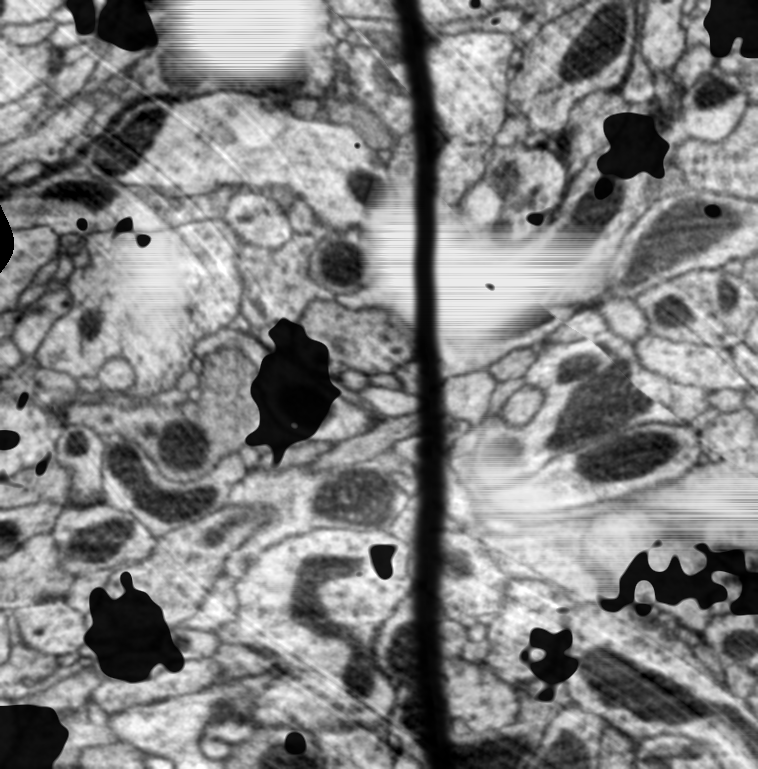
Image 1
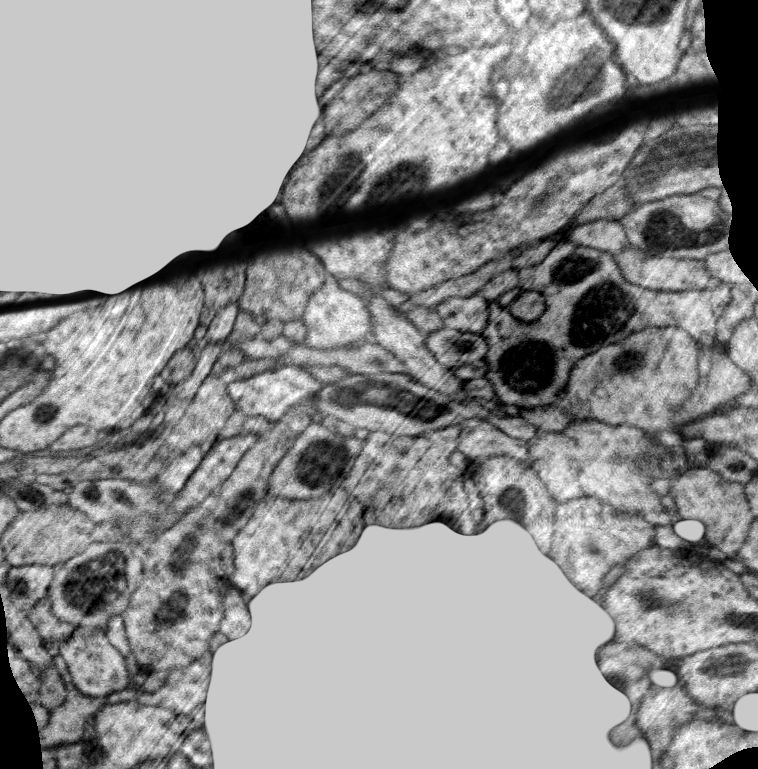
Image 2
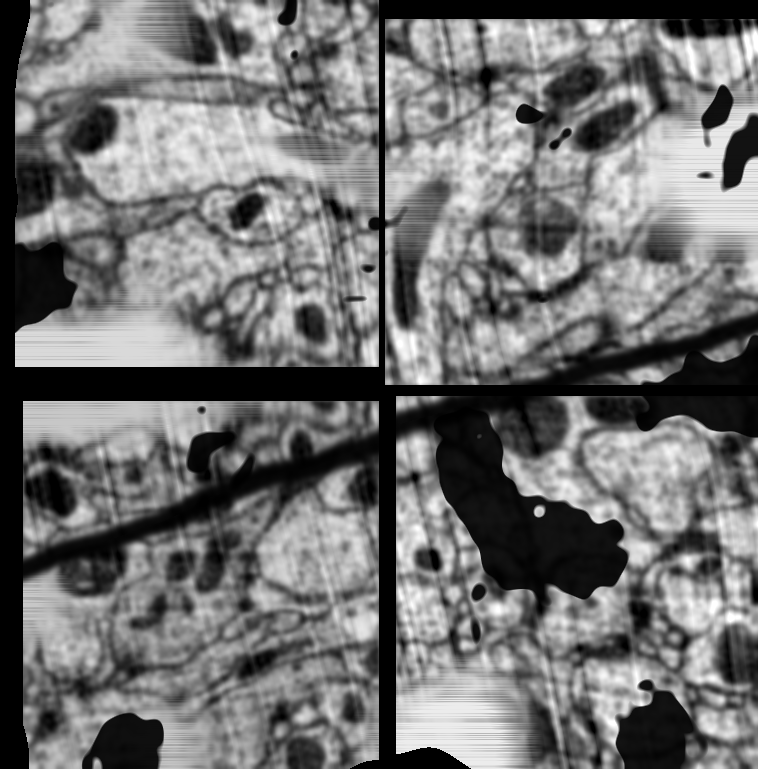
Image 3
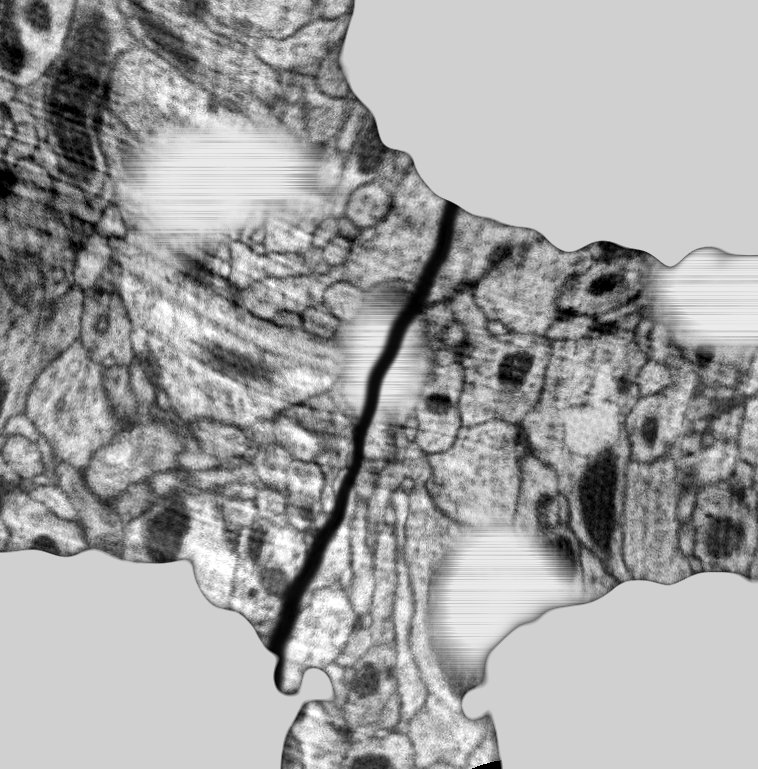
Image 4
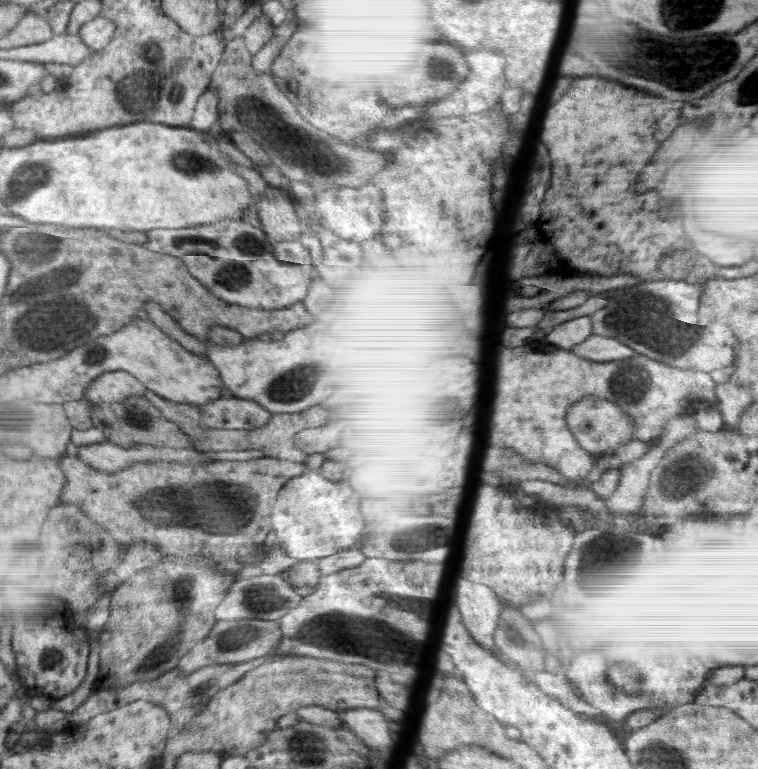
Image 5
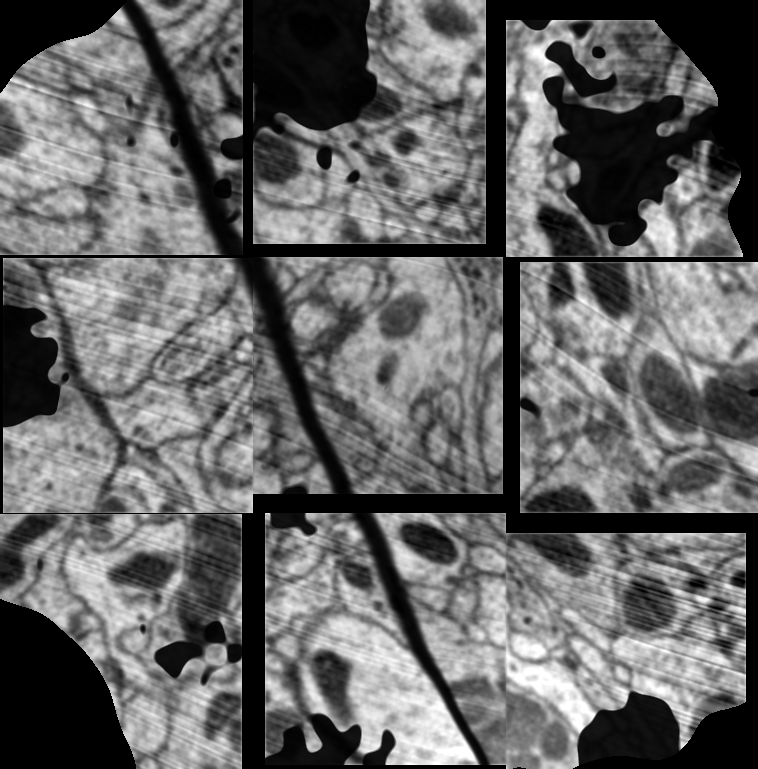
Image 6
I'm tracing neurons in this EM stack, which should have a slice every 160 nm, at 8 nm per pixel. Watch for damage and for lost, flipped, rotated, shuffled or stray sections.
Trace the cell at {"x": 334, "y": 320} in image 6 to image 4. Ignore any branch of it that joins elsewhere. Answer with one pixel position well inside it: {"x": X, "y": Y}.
{"x": 343, "y": 300}

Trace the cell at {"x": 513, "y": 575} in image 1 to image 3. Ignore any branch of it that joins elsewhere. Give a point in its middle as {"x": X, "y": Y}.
{"x": 526, "y": 432}

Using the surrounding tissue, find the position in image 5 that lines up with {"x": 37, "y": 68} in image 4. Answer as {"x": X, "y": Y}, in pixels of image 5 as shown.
{"x": 632, "y": 15}

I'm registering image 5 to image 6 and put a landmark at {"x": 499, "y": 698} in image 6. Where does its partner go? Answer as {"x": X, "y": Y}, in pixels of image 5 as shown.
{"x": 81, "y": 293}

